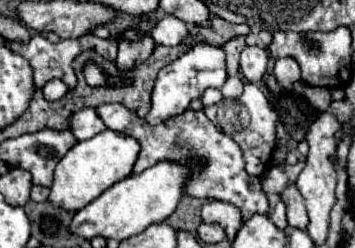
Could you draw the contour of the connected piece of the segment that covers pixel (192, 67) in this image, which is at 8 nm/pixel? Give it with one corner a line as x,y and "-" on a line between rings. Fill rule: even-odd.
205,43
195,45
185,55
181,55
181,59
175,59
173,63
165,65
157,73
157,79
155,79
155,85
151,91
151,111
147,113
145,121
151,125
159,125
175,115
181,115
193,99
199,99
203,95
205,89
209,89
209,87
221,89
225,79
227,79
227,73
225,73
223,49
213,47
213,45
205,45

